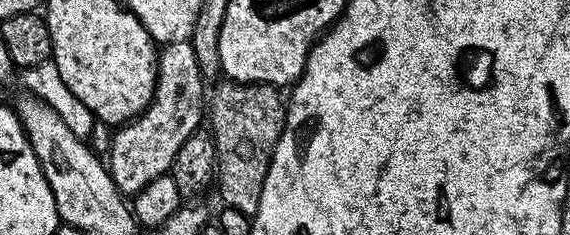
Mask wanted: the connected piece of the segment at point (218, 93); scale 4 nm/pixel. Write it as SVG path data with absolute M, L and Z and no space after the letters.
M224 82L212 89L207 104L207 120L211 125L213 141L217 143L216 187L221 187L221 204L234 208L250 218L259 210L259 194L275 154L275 146L285 128L283 96L272 84L239 84Z

